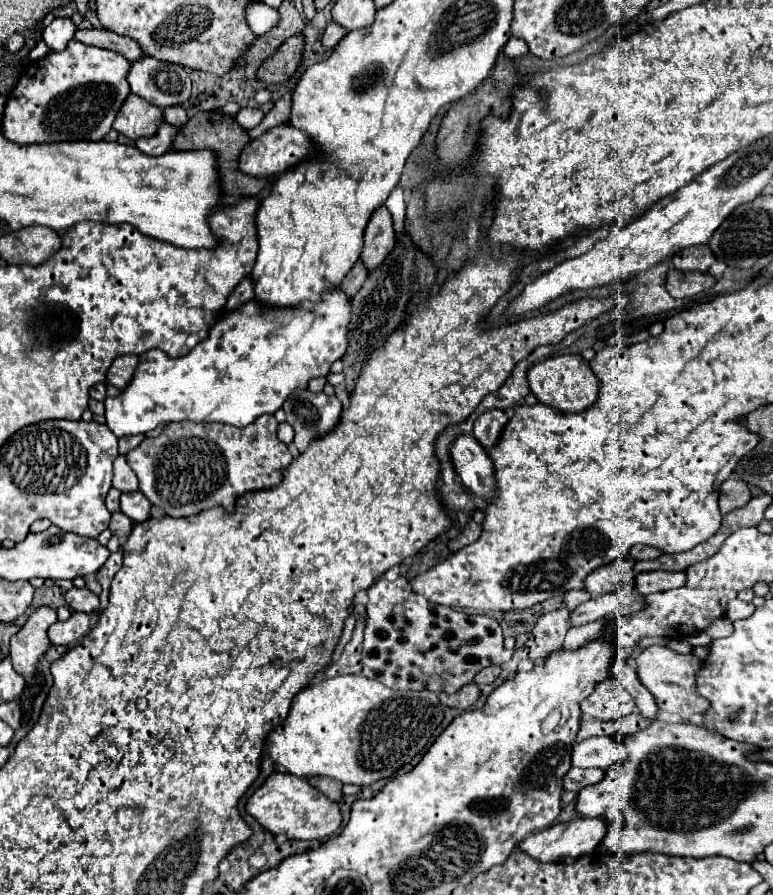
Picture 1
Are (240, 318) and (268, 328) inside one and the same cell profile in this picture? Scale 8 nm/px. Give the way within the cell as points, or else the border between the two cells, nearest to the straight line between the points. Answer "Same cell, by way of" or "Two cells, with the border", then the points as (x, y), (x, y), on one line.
Same cell, by way of (254, 323)

